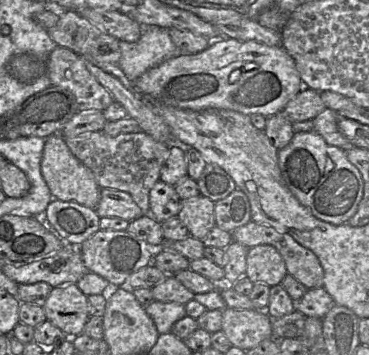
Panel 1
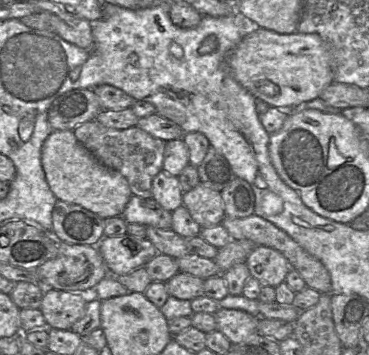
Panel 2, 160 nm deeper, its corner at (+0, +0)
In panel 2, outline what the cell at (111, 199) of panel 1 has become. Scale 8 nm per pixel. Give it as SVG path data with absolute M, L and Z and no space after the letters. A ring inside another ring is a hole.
M132 195L121 217L129 223L171 229L172 212L165 210L155 199Z

